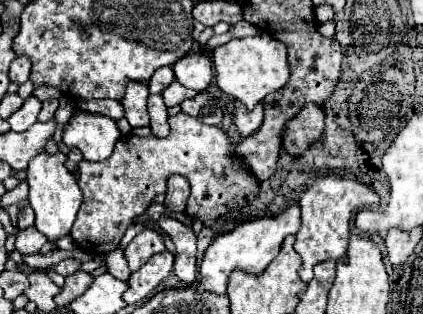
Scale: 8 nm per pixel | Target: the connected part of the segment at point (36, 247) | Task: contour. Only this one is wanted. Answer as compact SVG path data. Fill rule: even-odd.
M34 226L28 230L18 230L16 234L16 250L20 254L38 254L46 242L48 240Z

